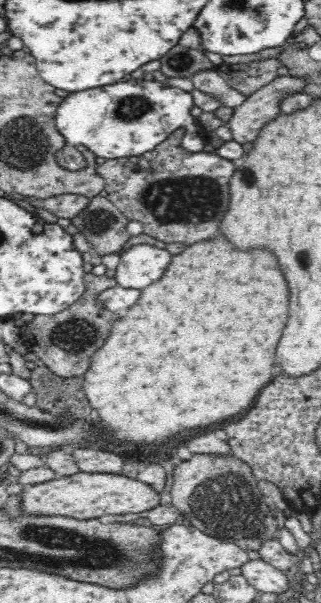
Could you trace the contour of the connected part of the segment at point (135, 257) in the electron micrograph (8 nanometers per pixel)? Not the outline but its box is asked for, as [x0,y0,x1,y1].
[114,244,172,290]

